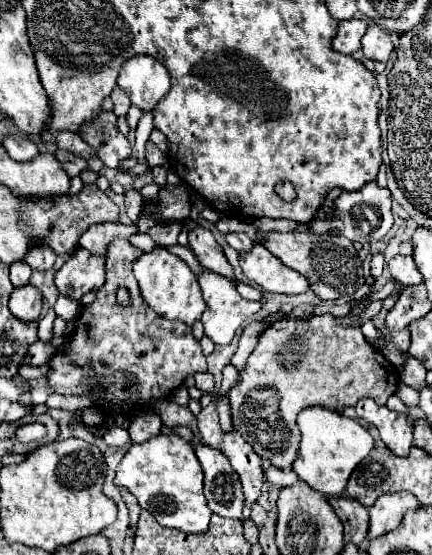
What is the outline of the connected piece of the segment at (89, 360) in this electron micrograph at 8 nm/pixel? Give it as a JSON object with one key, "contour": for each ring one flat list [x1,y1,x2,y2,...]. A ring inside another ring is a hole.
{"contour":[[114,239,106,255,106,285,96,293,94,303,82,307,80,317,74,321,74,331,48,361,48,385,52,393,78,397,92,393,96,407,102,409,106,417,112,417,110,403,114,401,114,415,118,407,118,415,134,419,138,413,150,411,156,401,170,399,188,375,206,371,206,357,192,329,182,321,158,317,142,301,132,275,132,263,140,255,142,249,134,247,128,239],[118,287,128,289,128,307,118,303],[100,361,106,361,108,367,100,367],[128,375,132,375,134,381,130,381],[86,377,92,379,90,385,84,383]]}

